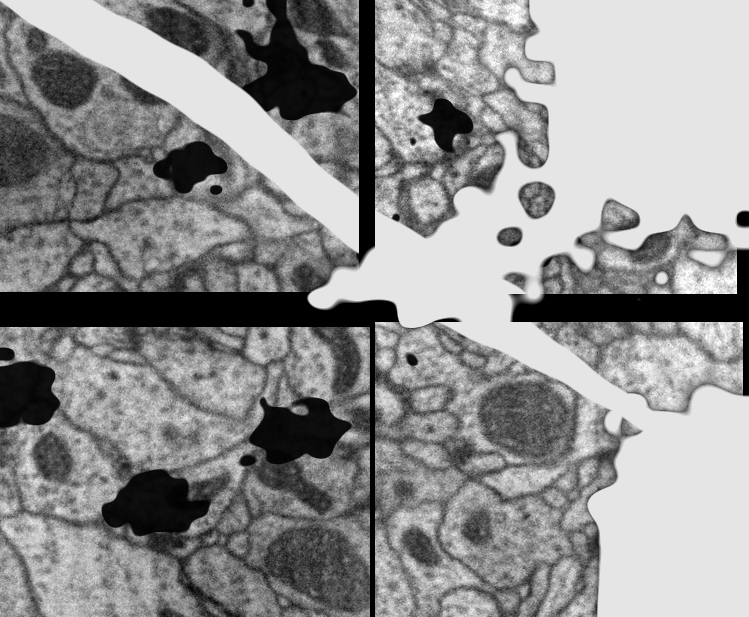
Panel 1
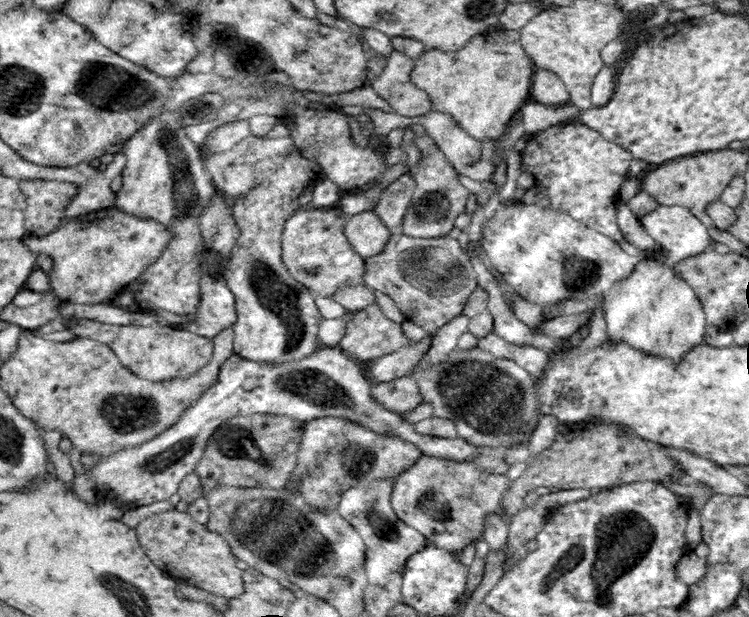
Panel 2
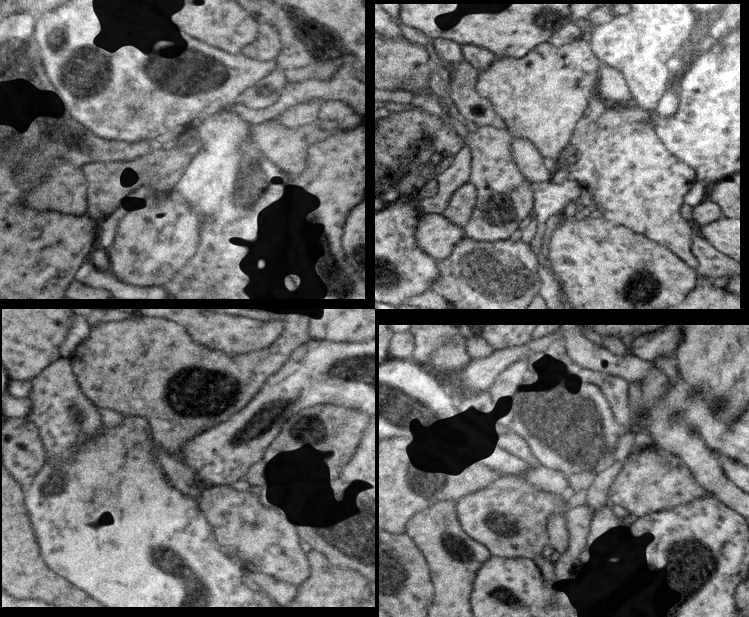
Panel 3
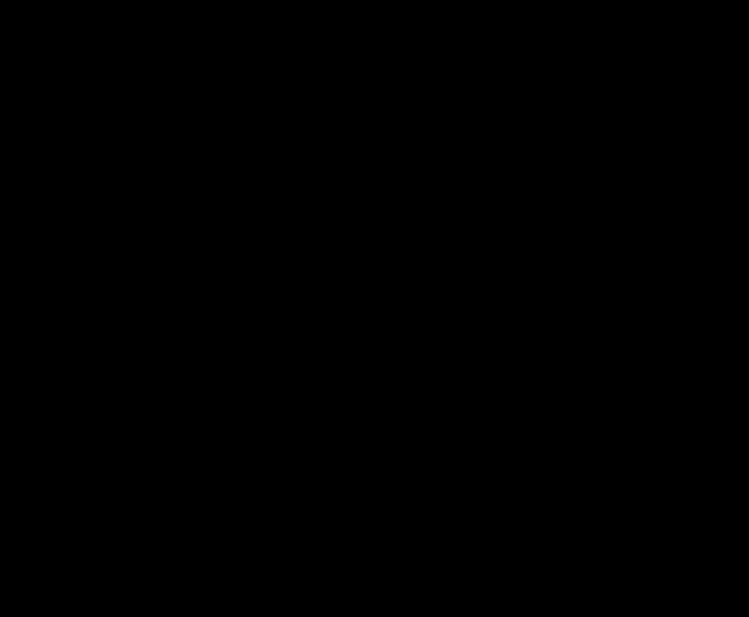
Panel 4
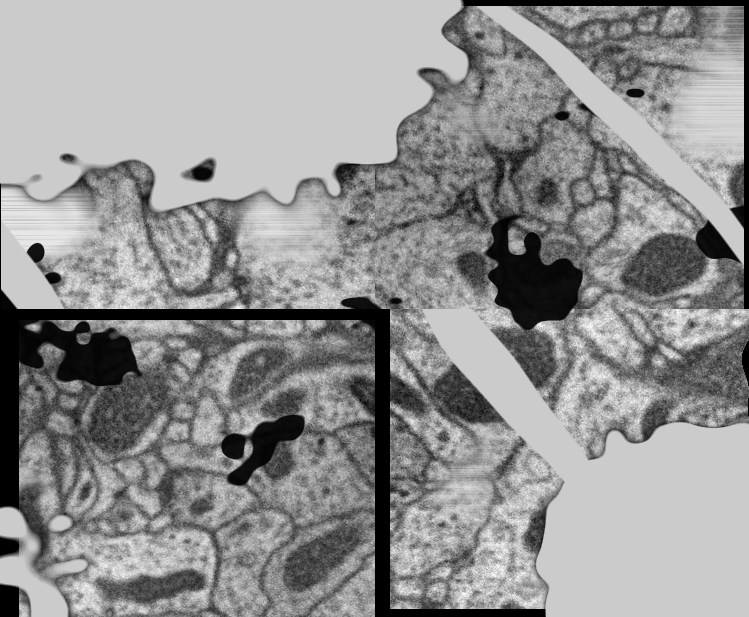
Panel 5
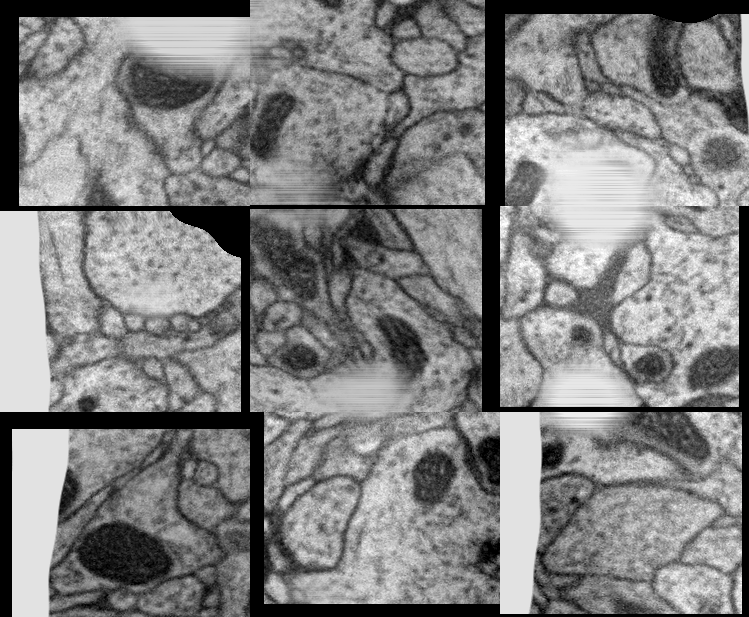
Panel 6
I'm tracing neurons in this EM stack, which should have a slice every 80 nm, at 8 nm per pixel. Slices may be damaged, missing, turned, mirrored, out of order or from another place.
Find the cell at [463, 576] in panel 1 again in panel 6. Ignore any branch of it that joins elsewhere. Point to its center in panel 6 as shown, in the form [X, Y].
[703, 595]

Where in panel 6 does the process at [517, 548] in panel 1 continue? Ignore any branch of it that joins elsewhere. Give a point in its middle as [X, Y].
[723, 549]

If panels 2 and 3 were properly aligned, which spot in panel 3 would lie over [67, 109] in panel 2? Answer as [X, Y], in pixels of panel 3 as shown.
[132, 89]

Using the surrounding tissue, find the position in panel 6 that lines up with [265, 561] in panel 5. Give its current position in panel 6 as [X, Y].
[683, 608]

